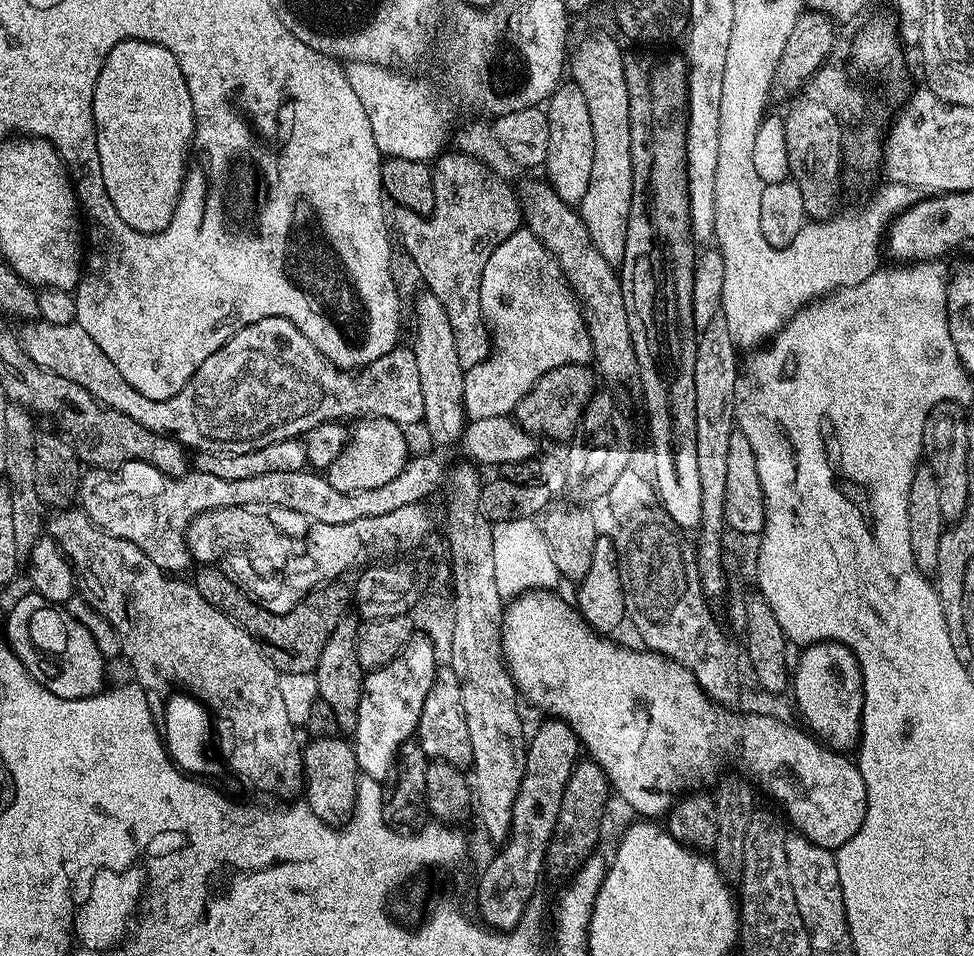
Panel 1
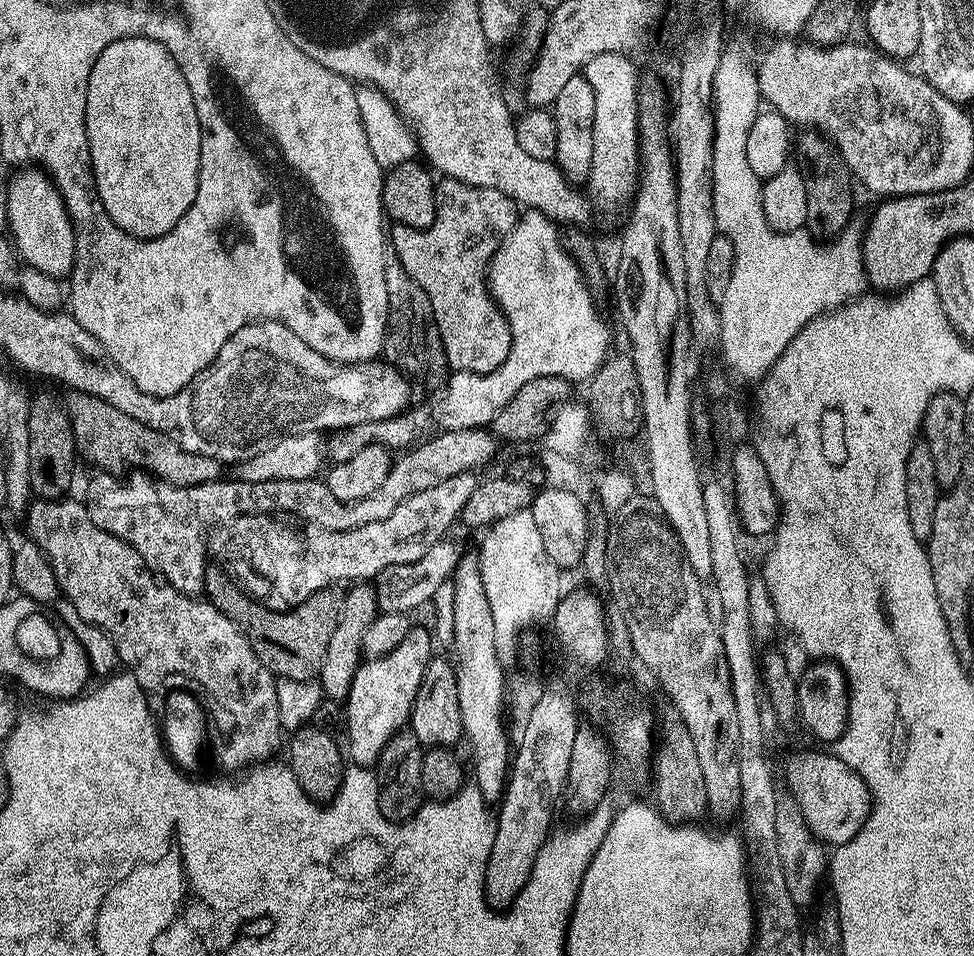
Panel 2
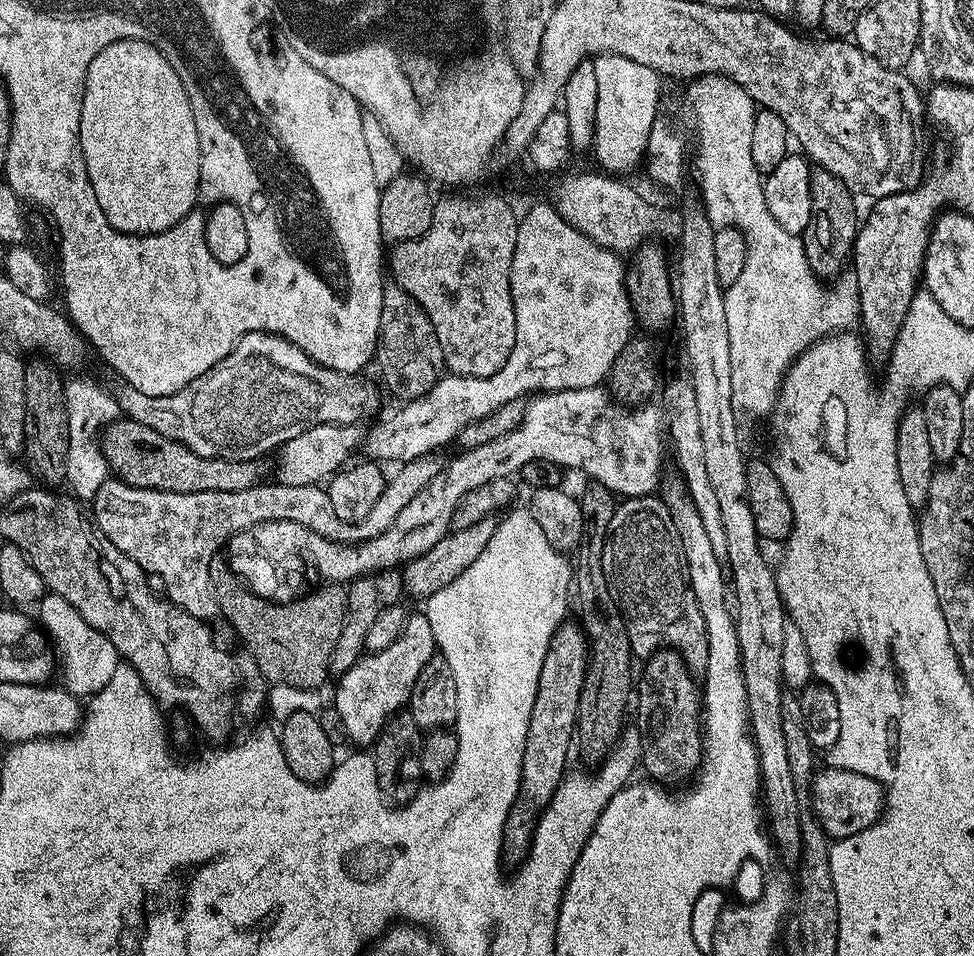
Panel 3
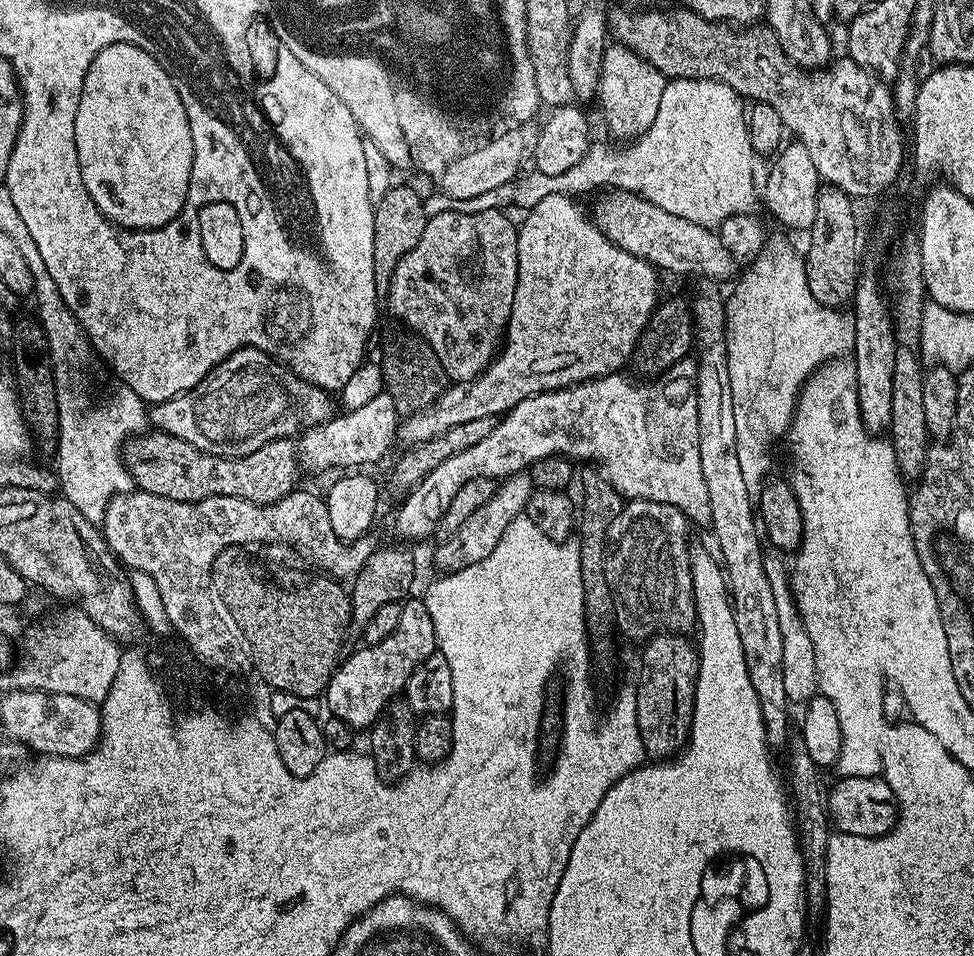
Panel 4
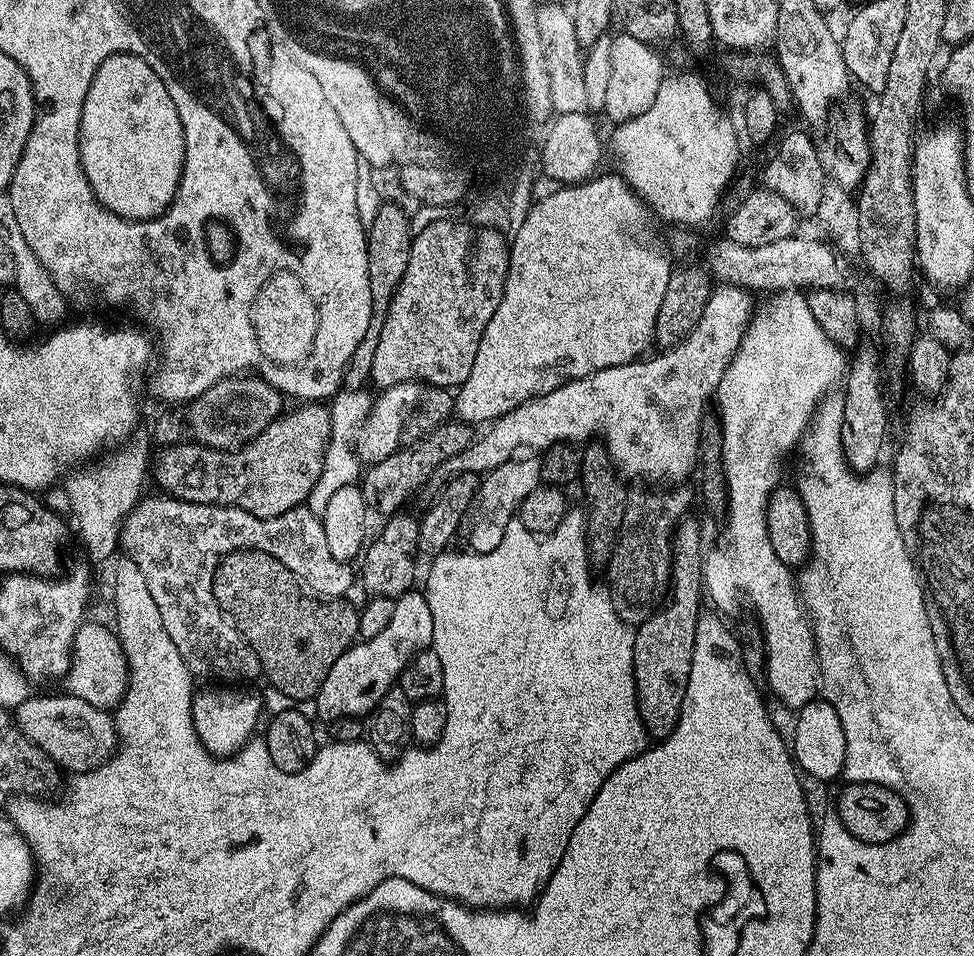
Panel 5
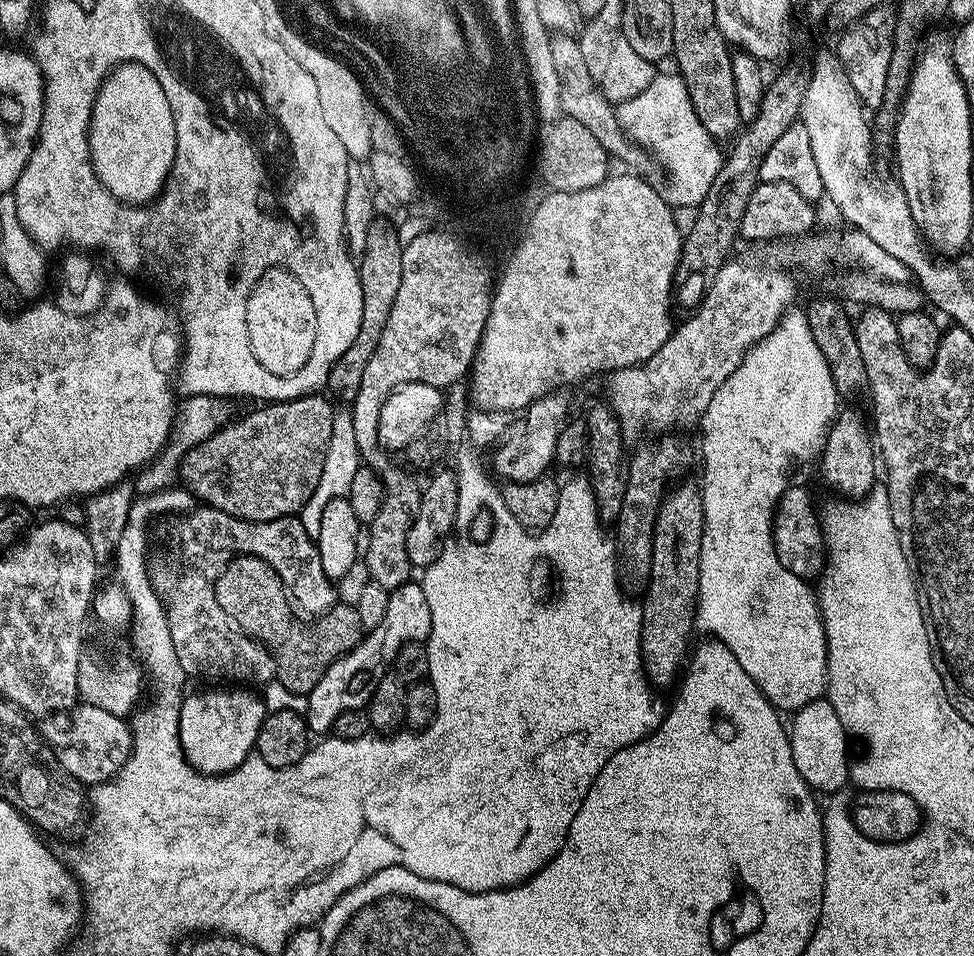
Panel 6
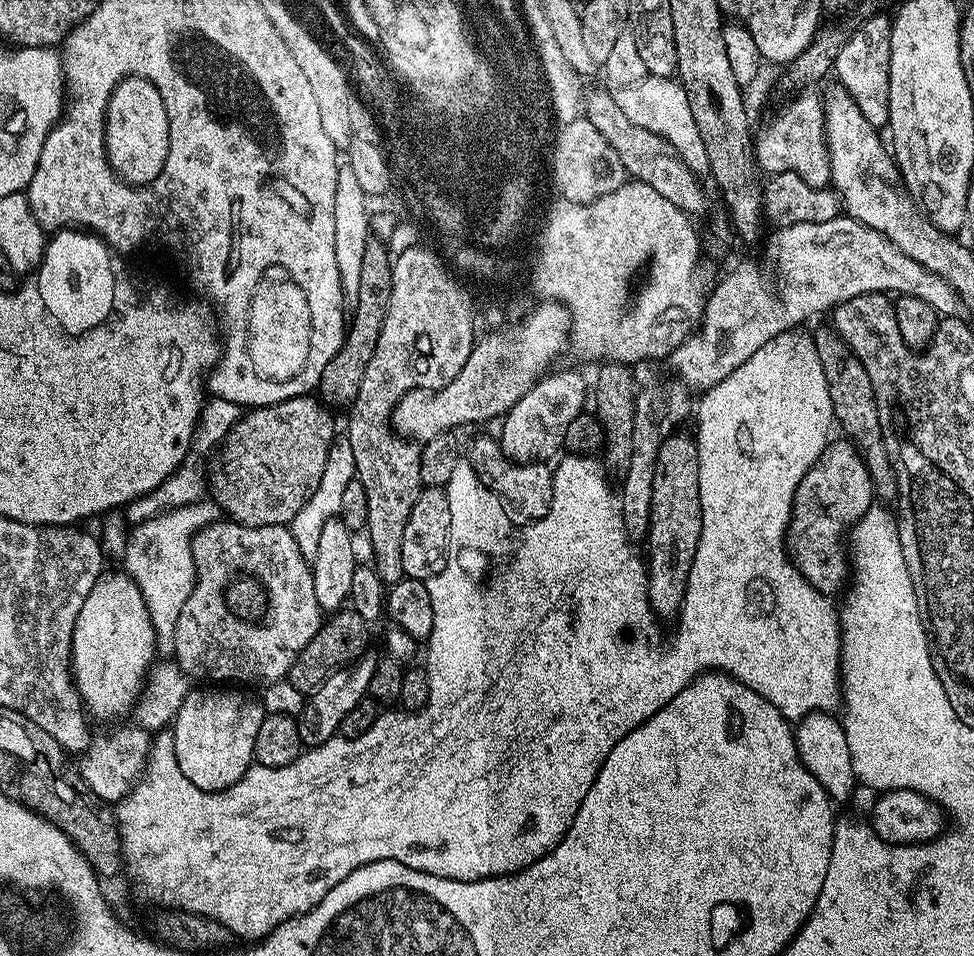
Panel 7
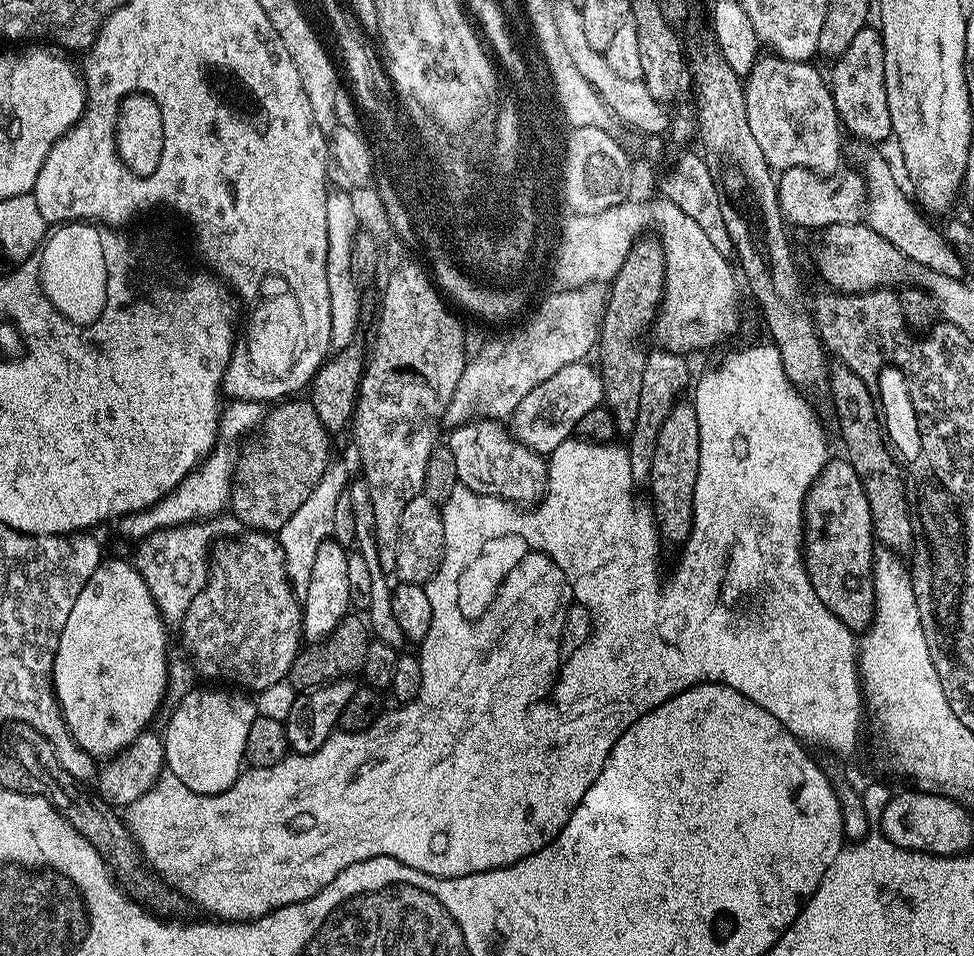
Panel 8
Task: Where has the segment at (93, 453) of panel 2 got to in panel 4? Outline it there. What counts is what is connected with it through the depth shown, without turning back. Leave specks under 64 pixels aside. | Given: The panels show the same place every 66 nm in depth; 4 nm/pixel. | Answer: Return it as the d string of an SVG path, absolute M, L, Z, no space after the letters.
M148 430L128 440L123 448L123 460L139 491L158 494L158 498L170 498L174 502L229 496L255 504L273 504L294 491L296 475L302 472L297 445L288 438L266 442L266 446L258 446L254 454L215 456L190 446L190 442L182 442L182 438Z

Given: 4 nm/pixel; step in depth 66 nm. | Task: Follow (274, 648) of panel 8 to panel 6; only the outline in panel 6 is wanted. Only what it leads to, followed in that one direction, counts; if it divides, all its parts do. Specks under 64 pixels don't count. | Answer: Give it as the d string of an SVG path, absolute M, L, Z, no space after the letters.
M200 506L177 520L180 520L176 524L180 549L176 556L180 559L180 573L175 576L168 568L153 567L150 575L156 593L168 611L174 654L178 654L178 662L185 677L201 676L208 680L204 682L239 682L244 686L264 686L276 675L275 659L260 641L244 635L226 614L226 610L218 606L216 579L236 556L257 556L280 575L281 582L290 593L293 613L308 616L300 618L322 616L337 603L338 596L332 589L335 588L333 581L322 570L315 539L301 526L296 516L283 516L255 524L230 514L222 514L222 510Z

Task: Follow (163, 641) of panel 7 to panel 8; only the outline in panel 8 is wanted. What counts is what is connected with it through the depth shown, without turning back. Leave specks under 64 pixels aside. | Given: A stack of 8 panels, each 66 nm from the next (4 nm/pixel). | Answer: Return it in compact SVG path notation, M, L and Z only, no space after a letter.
M221 514L203 522L178 524L175 528L161 528L139 541L134 548L134 563L142 574L150 594L158 606L165 625L179 626L190 610L190 602L206 586L210 567L210 549L217 538L235 538L241 535L242 525L235 516Z

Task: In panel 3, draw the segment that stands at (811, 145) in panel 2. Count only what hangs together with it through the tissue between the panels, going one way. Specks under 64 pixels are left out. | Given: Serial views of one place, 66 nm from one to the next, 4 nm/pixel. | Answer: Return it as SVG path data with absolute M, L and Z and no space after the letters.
M817 167L813 171L808 181L810 182L812 213L808 228L802 234L804 253L813 272L821 278L827 278L828 275L831 277L833 274L839 273L849 263L852 255L858 227L857 197L839 178L821 167Z

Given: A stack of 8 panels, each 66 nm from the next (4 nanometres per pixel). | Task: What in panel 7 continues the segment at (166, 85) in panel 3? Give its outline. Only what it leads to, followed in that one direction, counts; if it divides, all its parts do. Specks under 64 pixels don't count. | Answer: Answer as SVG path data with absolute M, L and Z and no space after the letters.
M141 76L125 77L111 94L104 123L104 146L117 176L135 187L149 184L161 173L169 153L169 119L158 90Z

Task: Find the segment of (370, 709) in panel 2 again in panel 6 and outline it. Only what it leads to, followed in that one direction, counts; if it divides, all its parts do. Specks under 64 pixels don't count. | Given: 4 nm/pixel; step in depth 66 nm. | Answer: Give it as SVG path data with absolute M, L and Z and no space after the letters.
M409 582L391 589L382 622L370 629L358 646L354 646L346 655L338 657L328 667L326 674L322 674L318 686L314 686L314 690L308 693L306 719L309 733L331 733L332 724L340 714L363 709L371 698L376 683L400 655L402 645L427 641L431 629L430 605L426 603L423 583Z

